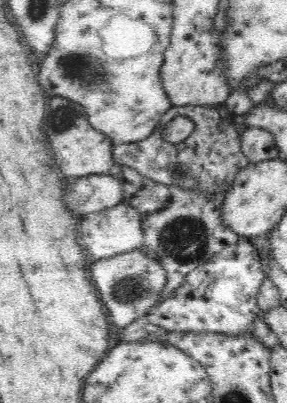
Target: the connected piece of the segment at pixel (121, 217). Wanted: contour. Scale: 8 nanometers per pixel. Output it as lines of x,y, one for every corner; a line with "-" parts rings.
124,201
113,208
105,211
94,212
93,215
86,215
84,220
80,222
80,238
82,238
82,246
86,248
86,268
90,268
96,260
110,258
125,254
144,250
144,233
142,230
142,218
136,208

